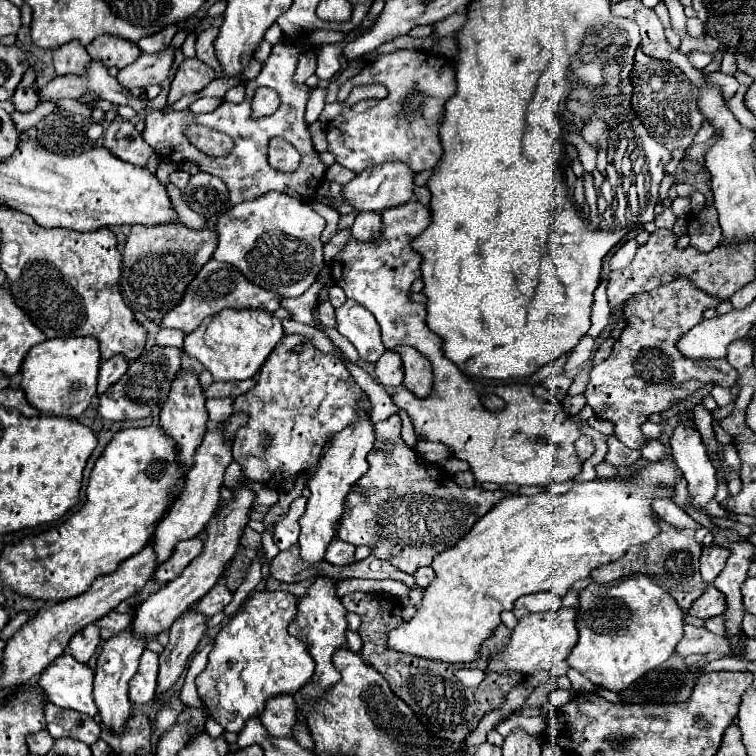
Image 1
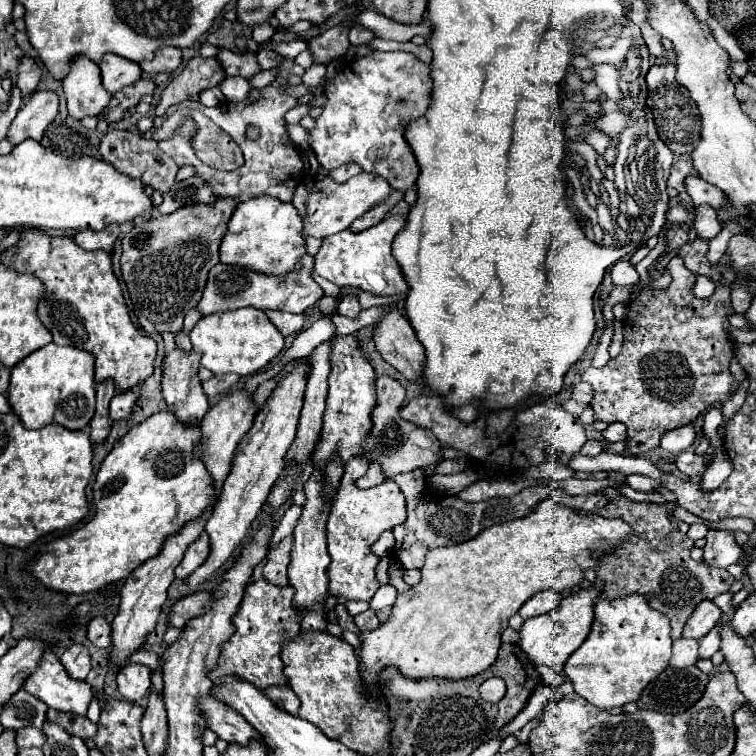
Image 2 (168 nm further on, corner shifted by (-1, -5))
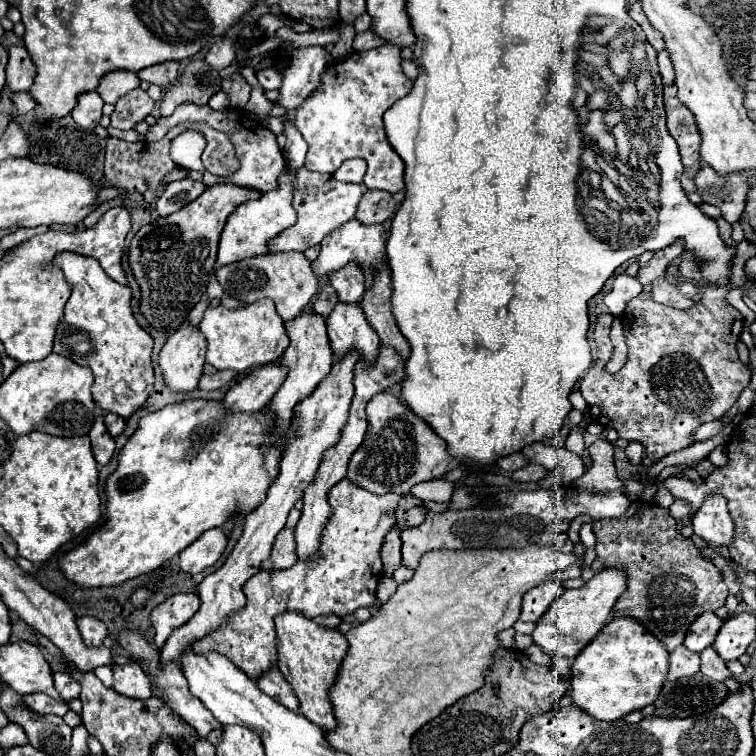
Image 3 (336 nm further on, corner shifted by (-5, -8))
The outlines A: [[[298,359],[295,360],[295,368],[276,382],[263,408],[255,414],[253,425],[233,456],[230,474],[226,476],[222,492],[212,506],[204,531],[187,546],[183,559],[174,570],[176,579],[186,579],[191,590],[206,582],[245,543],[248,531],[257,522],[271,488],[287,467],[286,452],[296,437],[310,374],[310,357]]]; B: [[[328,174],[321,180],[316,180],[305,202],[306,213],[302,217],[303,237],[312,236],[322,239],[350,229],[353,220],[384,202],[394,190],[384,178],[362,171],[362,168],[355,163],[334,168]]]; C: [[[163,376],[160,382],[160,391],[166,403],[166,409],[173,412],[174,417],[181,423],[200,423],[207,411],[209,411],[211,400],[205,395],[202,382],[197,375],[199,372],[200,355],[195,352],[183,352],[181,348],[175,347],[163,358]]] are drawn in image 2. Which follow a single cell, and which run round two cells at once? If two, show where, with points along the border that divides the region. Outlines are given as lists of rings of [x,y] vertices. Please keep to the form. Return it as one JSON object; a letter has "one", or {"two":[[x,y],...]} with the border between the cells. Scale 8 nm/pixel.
{"A":{"two":[[204,531],[209,537],[209,552],[206,560],[185,578]]},"B":{"two":[[361,170],[359,173],[341,182],[327,175]]},"C":"one"}

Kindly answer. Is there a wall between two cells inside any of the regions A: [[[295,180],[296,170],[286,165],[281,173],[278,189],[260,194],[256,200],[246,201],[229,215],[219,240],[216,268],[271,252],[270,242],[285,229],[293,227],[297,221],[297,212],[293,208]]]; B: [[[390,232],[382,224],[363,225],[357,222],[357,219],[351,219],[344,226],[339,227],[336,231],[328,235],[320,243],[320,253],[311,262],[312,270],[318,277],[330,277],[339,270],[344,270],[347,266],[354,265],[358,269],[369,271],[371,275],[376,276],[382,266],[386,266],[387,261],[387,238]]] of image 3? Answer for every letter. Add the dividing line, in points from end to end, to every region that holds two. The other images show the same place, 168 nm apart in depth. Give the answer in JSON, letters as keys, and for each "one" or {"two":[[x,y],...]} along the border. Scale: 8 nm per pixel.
{"A":"one","B":"one"}

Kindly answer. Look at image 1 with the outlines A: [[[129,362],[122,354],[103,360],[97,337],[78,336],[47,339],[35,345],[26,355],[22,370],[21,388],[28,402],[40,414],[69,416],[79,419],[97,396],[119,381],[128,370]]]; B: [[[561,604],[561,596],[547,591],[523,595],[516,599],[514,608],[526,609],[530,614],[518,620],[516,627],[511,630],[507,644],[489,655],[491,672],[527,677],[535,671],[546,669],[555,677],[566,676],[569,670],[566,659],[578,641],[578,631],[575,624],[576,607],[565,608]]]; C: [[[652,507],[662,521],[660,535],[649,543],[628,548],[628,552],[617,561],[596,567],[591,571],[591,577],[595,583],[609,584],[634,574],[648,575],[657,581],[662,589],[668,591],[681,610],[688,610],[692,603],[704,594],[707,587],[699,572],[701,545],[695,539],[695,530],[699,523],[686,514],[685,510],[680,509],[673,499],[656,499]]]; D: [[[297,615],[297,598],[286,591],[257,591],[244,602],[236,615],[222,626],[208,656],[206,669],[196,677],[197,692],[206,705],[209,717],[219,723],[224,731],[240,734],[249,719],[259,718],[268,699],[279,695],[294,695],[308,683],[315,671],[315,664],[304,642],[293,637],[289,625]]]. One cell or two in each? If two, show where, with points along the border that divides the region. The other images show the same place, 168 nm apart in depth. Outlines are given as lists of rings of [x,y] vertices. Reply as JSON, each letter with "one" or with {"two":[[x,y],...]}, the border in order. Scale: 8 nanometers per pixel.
{"A":{"two":[[102,359],[97,372],[97,395]]},"B":{"two":[[561,606],[544,612],[530,613]]},"C":{"two":[[662,523],[665,522],[680,529],[691,527],[694,530]]},"D":"one"}

